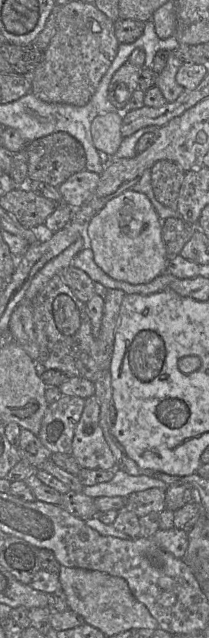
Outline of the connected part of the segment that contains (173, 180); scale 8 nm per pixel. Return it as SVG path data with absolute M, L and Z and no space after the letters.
M169 160L156 162L151 171L151 185L156 199L163 205L177 209L177 198L185 171Z

